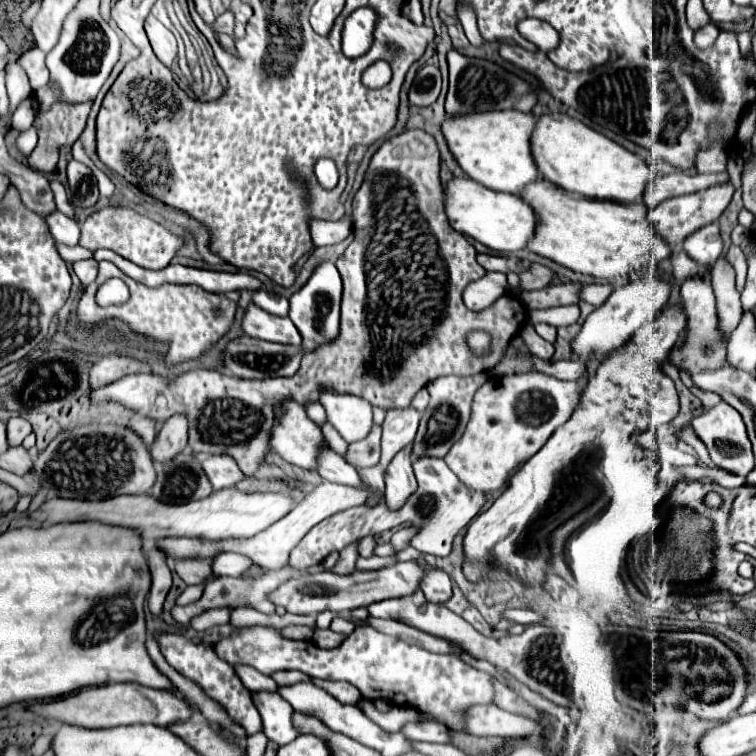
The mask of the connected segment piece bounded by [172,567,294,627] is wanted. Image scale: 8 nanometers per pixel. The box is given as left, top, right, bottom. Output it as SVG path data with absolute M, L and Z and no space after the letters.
M288 567L278 569L278 571L264 571L264 573L262 573L260 577L256 577L256 579L218 577L218 579L214 579L214 581L206 583L204 595L202 595L200 601L196 601L196 603L192 603L192 605L186 605L186 607L178 607L178 605L176 605L176 607L172 609L172 617L174 617L180 626L187 627L190 624L190 619L192 619L194 615L200 615L200 613L204 613L204 611L208 611L208 609L214 609L214 607L230 607L230 609L234 609L234 607L238 607L238 605L242 605L242 603L248 603L250 607L254 607L254 609L258 609L258 611L262 611L262 613L272 613L276 607L270 603L268 595L270 595L280 583L284 583L284 581L290 579L290 577L294 577L294 573L292 573Z

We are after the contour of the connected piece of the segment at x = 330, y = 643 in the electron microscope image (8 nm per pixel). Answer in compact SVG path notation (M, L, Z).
M316 628L316 639L314 639L314 643L316 643L318 647L322 647L322 649L334 649L334 647L342 645L346 637L348 637L348 635L336 633L336 631L332 631L332 629Z

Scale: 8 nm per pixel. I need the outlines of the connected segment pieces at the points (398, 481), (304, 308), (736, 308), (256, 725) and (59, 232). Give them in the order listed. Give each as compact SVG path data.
M412 447L400 451L386 469L386 503L390 511L398 511L406 505L410 495L416 491L416 477L410 459Z
M320 263L308 283L290 297L290 319L302 335L304 353L314 353L324 343L334 343L340 335L340 301L342 279L332 263Z
M722 255L718 263L712 267L712 287L716 295L716 309L718 309L718 331L722 335L730 335L742 319L742 305L740 293L734 287L736 271L732 263Z
M156 635L156 639L160 643L162 655L168 659L168 663L172 667L176 667L176 671L180 671L188 679L200 683L200 687L204 687L204 691L208 691L208 695L212 695L212 699L216 699L218 703L224 703L224 707L228 707L228 711L232 711L232 715L236 715L236 719L240 719L240 723L244 723L244 729L250 735L254 735L256 731L262 731L262 721L260 721L258 709L252 701L252 693L244 687L244 683L240 681L234 667L224 663L222 659L218 659L208 643L196 645L190 639L186 639L184 635Z
M54 211L46 217L42 217L52 233L52 237L60 243L66 243L66 245L76 245L78 243L78 237L80 237L80 227L74 219L66 217L64 213L60 211Z

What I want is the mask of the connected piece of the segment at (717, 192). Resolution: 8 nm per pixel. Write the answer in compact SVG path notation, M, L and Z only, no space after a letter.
M733 183L728 185L718 185L718 187L712 187L712 189L706 189L706 191L698 191L698 193L690 193L690 195L680 195L677 197L670 197L666 201L662 201L654 211L650 211L650 221L656 229L656 233L674 249L678 249L684 239L688 235L692 235L692 231L708 225L708 223L714 223L716 219L722 215L724 210L728 207L732 196L735 192Z

